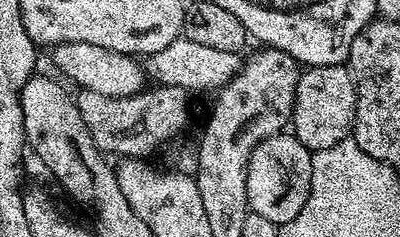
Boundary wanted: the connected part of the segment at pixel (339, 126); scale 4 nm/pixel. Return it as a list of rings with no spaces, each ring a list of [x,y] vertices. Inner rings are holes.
[[[346,64],[306,68],[299,75],[294,99],[292,134],[309,152],[316,153],[351,135],[356,114],[354,80]]]

